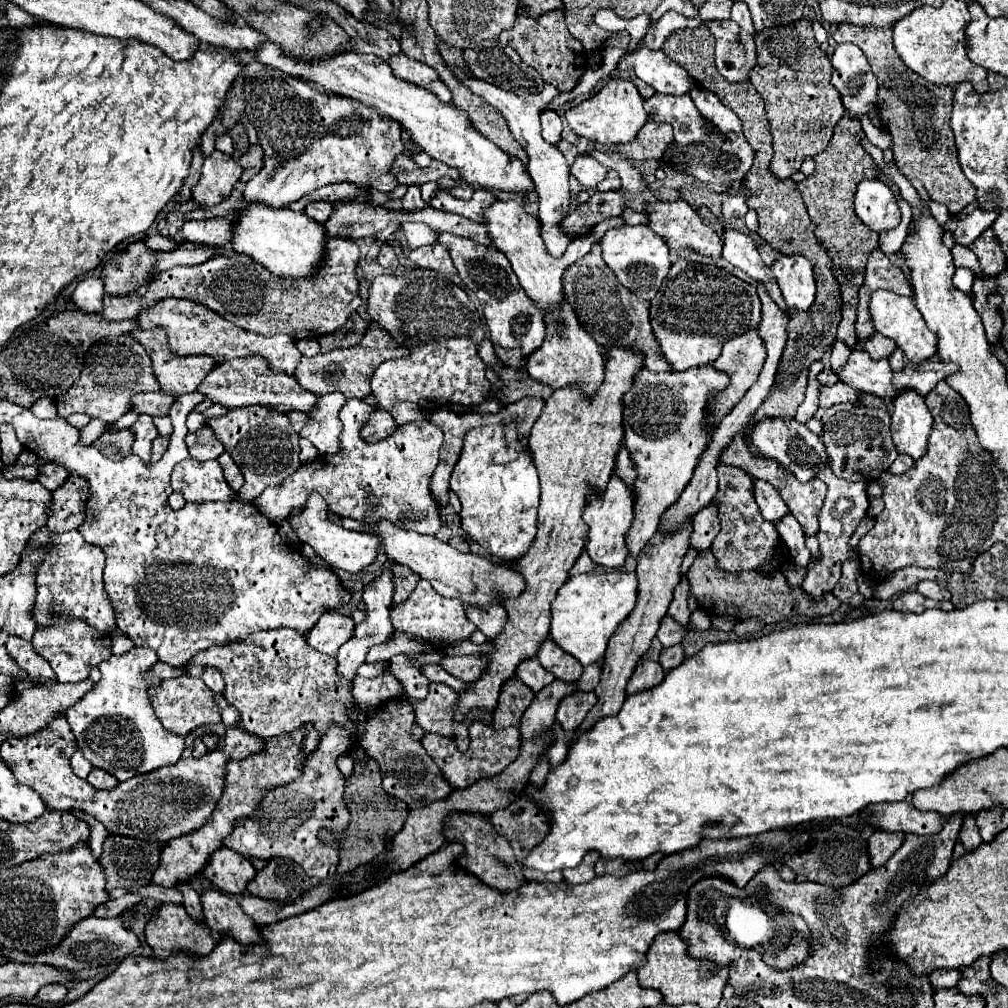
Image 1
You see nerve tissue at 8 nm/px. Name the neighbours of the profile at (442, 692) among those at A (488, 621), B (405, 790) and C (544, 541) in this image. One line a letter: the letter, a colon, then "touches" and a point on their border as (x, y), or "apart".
A: apart
B: touches (413, 709)
C: touches (454, 714)

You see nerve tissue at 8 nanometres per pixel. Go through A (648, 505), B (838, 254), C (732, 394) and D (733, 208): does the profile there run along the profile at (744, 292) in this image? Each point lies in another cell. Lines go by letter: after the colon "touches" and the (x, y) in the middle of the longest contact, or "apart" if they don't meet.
A: touches (693, 367)
B: apart
C: touches (728, 340)
D: apart

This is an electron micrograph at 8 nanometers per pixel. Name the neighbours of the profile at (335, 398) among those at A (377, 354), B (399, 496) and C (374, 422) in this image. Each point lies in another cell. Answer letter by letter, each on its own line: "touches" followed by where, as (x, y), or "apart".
A: touches (332, 392)
B: touches (339, 433)
C: apart

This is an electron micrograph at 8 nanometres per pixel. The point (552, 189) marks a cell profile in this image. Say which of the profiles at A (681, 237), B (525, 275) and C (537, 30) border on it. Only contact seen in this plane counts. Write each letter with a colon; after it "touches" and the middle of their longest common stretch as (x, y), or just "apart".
A: apart
B: touches (543, 241)
C: touches (553, 86)

